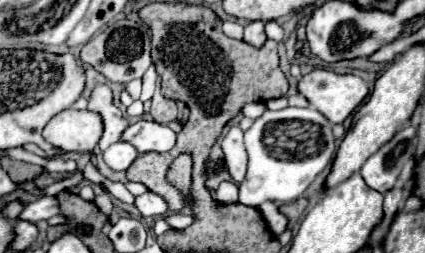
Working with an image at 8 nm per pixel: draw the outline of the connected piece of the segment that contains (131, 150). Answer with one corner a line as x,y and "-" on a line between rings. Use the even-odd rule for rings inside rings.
125,140
111,144
103,152
103,160
111,170
127,170
135,162
137,156
139,156
139,150

